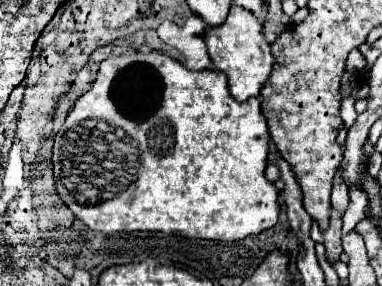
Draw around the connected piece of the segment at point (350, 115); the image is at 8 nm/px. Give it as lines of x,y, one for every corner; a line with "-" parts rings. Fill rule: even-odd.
351,93
341,103
340,116
342,117
344,127
347,129
349,129
355,123
358,117
358,114
354,108
356,100
357,99

